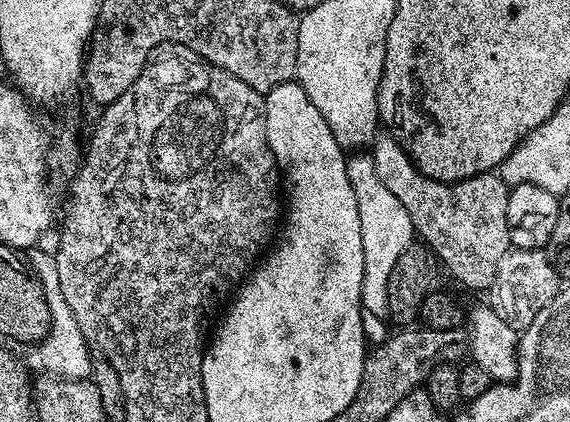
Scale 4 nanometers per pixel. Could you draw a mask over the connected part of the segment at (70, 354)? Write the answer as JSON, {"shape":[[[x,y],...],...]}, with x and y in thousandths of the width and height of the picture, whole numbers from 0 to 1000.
{"shape":[[[63,590],[54,597],[56,623],[54,640],[63,659],[74,666],[74,694],[81,694],[81,723],[88,723],[88,780],[84,796],[77,801],[75,813],[68,815],[70,860],[79,870],[86,891],[102,898],[154,898],[161,886],[161,865],[165,858],[158,834],[158,815],[147,801],[144,780],[137,761],[130,761],[130,742],[123,723],[116,723],[116,704],[109,697],[109,675],[102,668],[102,628],[98,607],[89,592],[70,595]]]}

